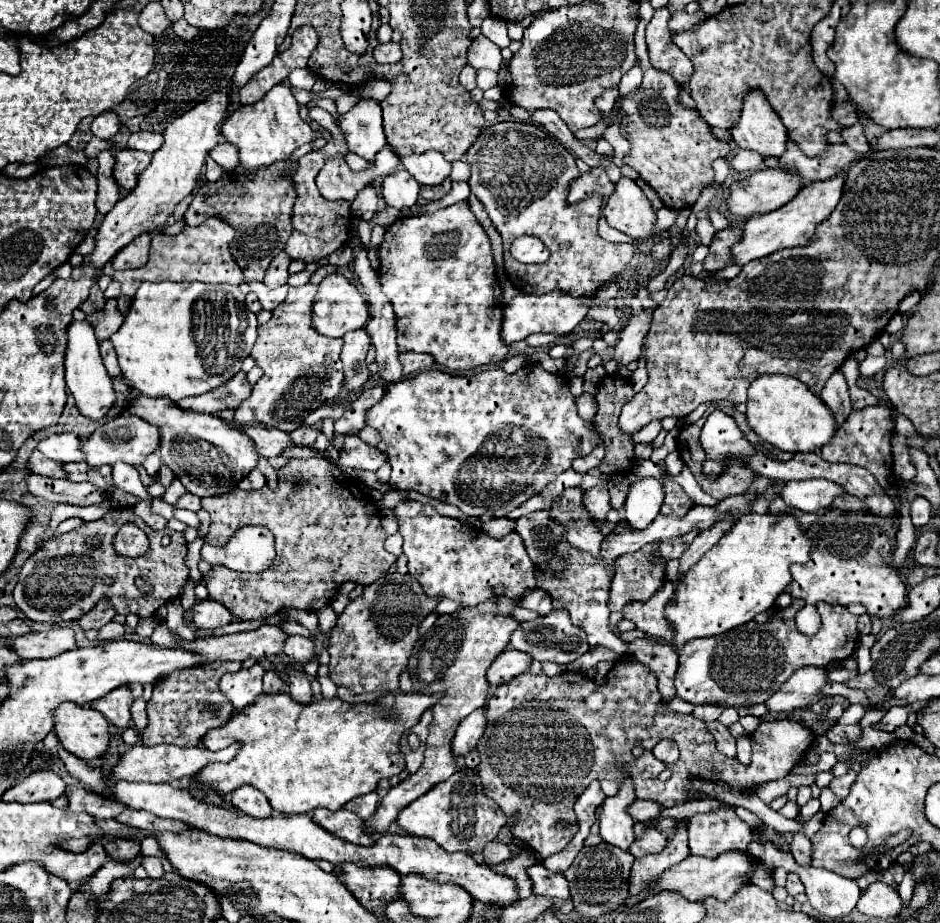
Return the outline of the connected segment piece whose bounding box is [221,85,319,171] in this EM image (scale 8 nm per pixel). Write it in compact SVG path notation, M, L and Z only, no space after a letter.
M275 85L265 95L265 99L253 105L241 105L239 109L231 111L229 117L221 125L221 135L239 149L241 165L247 171L253 171L259 167L273 165L275 161L289 159L297 147L301 147L307 141L317 139L319 133L313 131L309 123L305 123L299 117L299 105L291 89L287 85Z

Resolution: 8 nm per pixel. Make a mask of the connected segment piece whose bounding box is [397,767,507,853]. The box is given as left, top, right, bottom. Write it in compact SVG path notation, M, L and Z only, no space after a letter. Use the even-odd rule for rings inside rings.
M461 767L447 781L431 787L429 793L407 805L397 817L397 825L405 833L431 837L447 853L483 851L485 843L497 837L497 831L505 825L505 821L507 817L499 805L495 805L495 801L483 793L479 773L469 767Z

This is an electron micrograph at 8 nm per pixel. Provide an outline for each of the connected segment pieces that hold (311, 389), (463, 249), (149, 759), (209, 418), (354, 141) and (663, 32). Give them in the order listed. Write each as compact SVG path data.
M311 283L291 287L287 299L273 309L273 317L257 327L259 335L251 357L263 369L263 377L253 387L251 397L245 399L239 409L235 409L233 421L241 425L265 423L289 433L297 429L313 409L341 393L345 381L343 363L339 361L343 341L315 333L311 325L311 305L315 291L317 287Z
M467 201L439 209L429 215L403 217L395 221L379 247L379 279L397 315L399 351L429 353L451 371L469 371L481 365L499 365L507 359L507 345L501 339L503 291L495 275L489 235L469 209Z
M141 743L133 745L131 749L127 749L121 759L119 765L113 769L113 779L127 779L127 781L135 781L135 783L173 783L177 779L183 777L191 777L195 773L199 773L203 767L207 767L209 763L227 763L231 761L239 751L239 745L233 743L231 747L223 749L223 751L209 751L203 745L195 745L195 747L177 747L177 745L151 745L145 747Z
M143 395L131 399L127 409L131 415L137 415L143 421L159 427L161 451L165 453L163 463L179 477L179 481L193 495L209 497L209 495L229 493L257 465L257 453L253 441L217 415L185 411L167 397L151 399Z
M361 97L349 113L341 115L339 127L347 137L349 149L371 163L387 143L381 121L381 103L371 97Z
M665 7L655 9L653 19L647 25L647 47L653 67L667 71L679 85L691 79L693 65L689 57L671 41L671 31L667 27L671 13Z

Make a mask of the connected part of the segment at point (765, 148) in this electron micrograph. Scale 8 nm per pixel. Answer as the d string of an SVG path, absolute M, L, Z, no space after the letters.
M751 89L743 99L741 119L731 135L741 149L759 151L763 157L783 155L787 143L787 127L759 89Z

